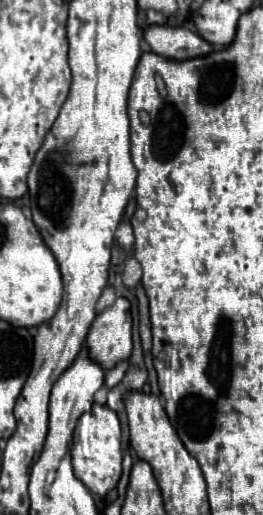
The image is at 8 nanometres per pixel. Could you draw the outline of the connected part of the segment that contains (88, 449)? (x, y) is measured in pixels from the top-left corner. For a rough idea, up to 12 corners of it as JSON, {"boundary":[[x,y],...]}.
{"boundary":[[94,405],[74,429],[74,475],[98,497],[118,485],[118,415]]}

